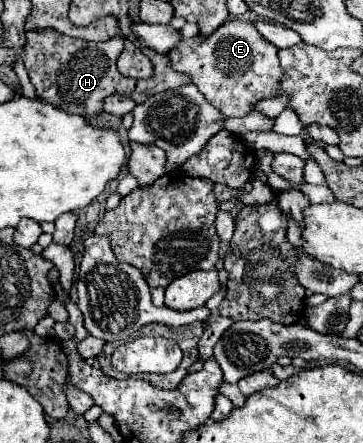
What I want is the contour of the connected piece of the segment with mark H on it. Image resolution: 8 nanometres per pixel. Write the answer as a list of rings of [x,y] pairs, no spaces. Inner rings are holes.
[[[30,30],[26,32],[24,66],[28,70],[30,82],[36,88],[38,98],[70,114],[80,114],[86,120],[92,120],[92,116],[102,110],[102,100],[110,94],[160,94],[192,82],[188,74],[176,72],[172,68],[172,62],[168,60],[166,54],[158,54],[146,48],[144,44],[140,46],[142,52],[148,54],[148,58],[154,64],[154,76],[148,80],[124,78],[116,68],[122,44],[124,44],[122,38],[118,40],[112,38],[106,42],[86,42],[78,38],[68,38],[56,30]]]

